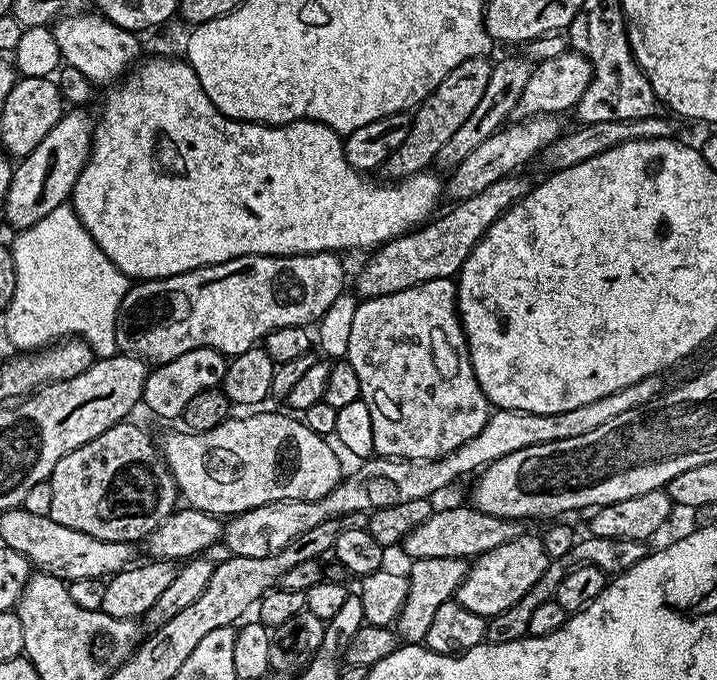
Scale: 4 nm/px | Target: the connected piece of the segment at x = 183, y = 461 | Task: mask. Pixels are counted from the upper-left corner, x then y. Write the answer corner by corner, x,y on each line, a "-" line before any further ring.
264,412
261,416
244,416
241,420
229,418
214,426
214,430
172,432
162,440
162,455
168,463
179,495
189,505
211,516
231,518
238,512
249,512
254,506
262,506
275,500
317,500
342,479
337,449
331,448
325,437
314,434
304,425
303,419
295,415
283,416
280,412

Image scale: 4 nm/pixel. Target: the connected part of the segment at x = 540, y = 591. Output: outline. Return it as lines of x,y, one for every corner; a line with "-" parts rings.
591,534
585,535
585,537
585,540
584,537
577,539
574,551
562,554
562,558
557,560
549,559
546,574
542,574
542,578
538,578
538,582
534,582
534,586
530,586
530,590
526,590
526,594
522,594
522,598
518,598
518,602
514,602
514,606
506,606
506,610
502,610
502,614
498,614
488,620
488,629
484,635
487,643
514,642
528,635
530,618
534,614
534,609
537,606
542,606
542,602
555,597
558,590
558,582
562,582
562,578
566,578
566,574
570,574
570,570
575,568
577,564
598,566
598,570
602,570
605,574
619,574
630,570
630,566
637,564
646,555
645,545
638,540
598,538

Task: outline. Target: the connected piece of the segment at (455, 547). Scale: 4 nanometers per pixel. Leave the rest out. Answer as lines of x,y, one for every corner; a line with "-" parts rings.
471,506
444,508
441,512
440,509
433,510
430,518
422,522
422,526
417,526
415,530
410,530
410,534
406,534
402,551
408,555
409,561
426,558
458,558
471,561
490,550
498,550
498,546
506,546
506,542
521,534
521,521
494,518
494,514
482,514
482,510

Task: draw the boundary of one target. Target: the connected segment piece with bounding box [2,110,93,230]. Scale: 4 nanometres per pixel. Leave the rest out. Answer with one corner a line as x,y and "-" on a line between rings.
65,111
54,130
50,130
50,134
46,134
46,138
42,138
42,142
38,142
38,146
34,146
34,150
13,167
10,190
2,205
2,212
12,230
34,226
34,222
42,222
46,214
56,212
58,206
69,203
74,182
78,182
92,151
92,134
90,120
88,124
82,113

